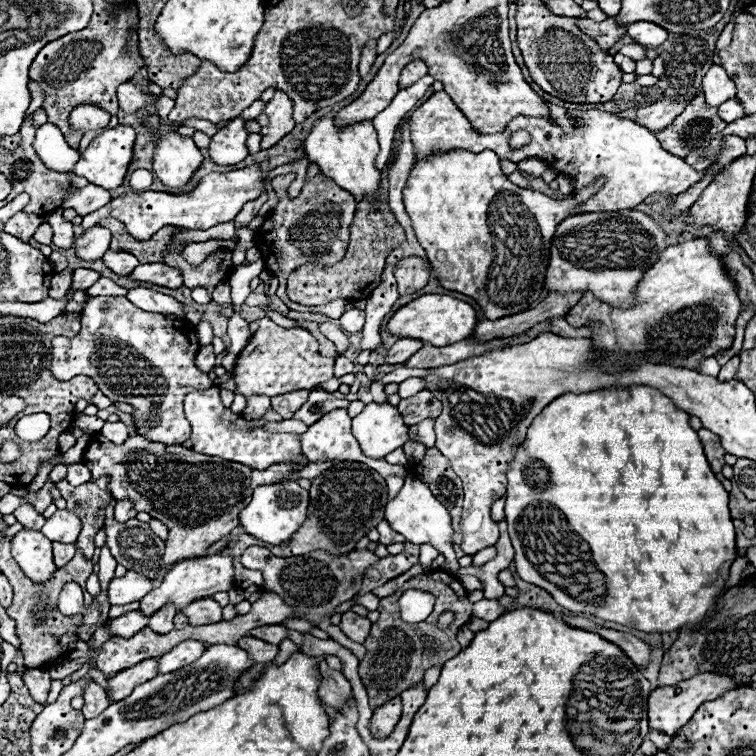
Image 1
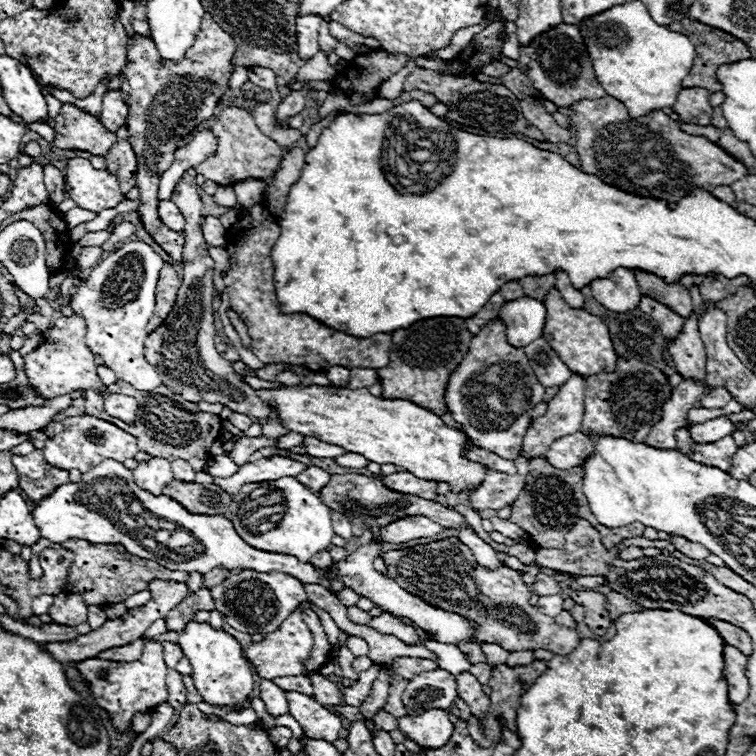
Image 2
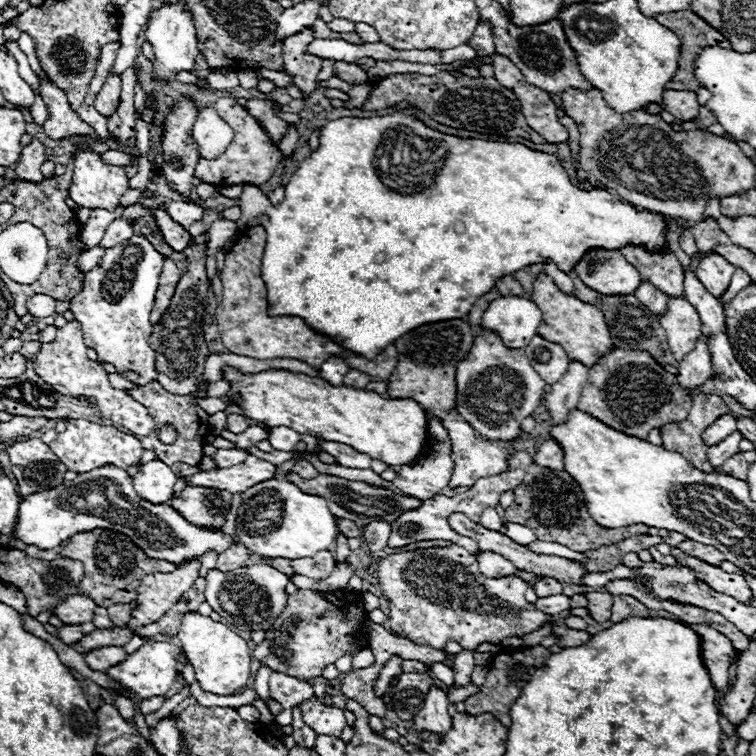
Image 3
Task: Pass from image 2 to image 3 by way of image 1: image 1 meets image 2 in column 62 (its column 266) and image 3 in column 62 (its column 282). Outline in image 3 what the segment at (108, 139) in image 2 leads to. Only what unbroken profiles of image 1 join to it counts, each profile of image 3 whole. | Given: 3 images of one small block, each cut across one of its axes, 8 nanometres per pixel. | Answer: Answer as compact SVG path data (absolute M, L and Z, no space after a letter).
M42 78L38 80L40 80L40 96L48 106L48 118L44 122L44 132L52 140L74 136L74 134L94 136L94 130L86 122L82 122L76 112L70 110L66 94L58 90L52 82L46 82Z

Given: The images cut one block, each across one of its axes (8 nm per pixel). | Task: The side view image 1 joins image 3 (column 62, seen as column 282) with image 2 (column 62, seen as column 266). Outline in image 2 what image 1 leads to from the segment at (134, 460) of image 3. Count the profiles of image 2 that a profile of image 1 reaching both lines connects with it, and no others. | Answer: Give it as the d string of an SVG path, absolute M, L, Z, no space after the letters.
M72 416L72 418L66 418L62 424L64 424L64 432L50 438L46 442L46 446L42 448L44 460L50 462L52 466L58 466L64 470L88 472L102 460L112 458L116 462L124 462L138 454L138 444L132 434L128 434L128 432L120 430L118 426L112 426L104 420L98 420L94 416Z

